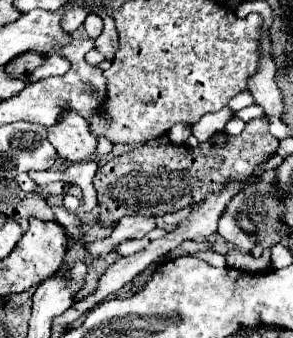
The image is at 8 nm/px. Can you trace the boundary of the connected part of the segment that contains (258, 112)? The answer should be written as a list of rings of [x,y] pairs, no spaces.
[[[250,105],[250,107],[246,107],[246,109],[236,111],[234,115],[240,117],[240,119],[244,119],[244,121],[250,121],[250,119],[254,119],[254,117],[262,117],[262,115],[264,115],[264,109],[262,109],[260,105]]]

